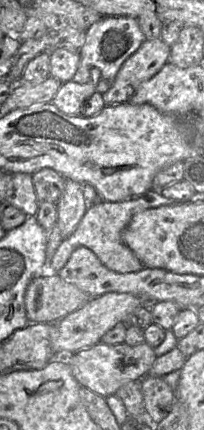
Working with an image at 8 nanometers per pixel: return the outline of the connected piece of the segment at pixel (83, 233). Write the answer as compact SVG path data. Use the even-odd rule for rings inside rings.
M149 190L140 196L126 199L120 202L108 202L99 200L88 206L82 220L75 230L64 238L55 251L54 255L48 260L47 270L58 273L67 263L72 252L78 247L87 247L92 250L99 260L110 270L118 273L129 273L139 271L144 268L143 263L136 254L123 242L122 232L129 224L132 217L145 209L157 208L159 206L177 205L184 202L166 198L159 190Z

